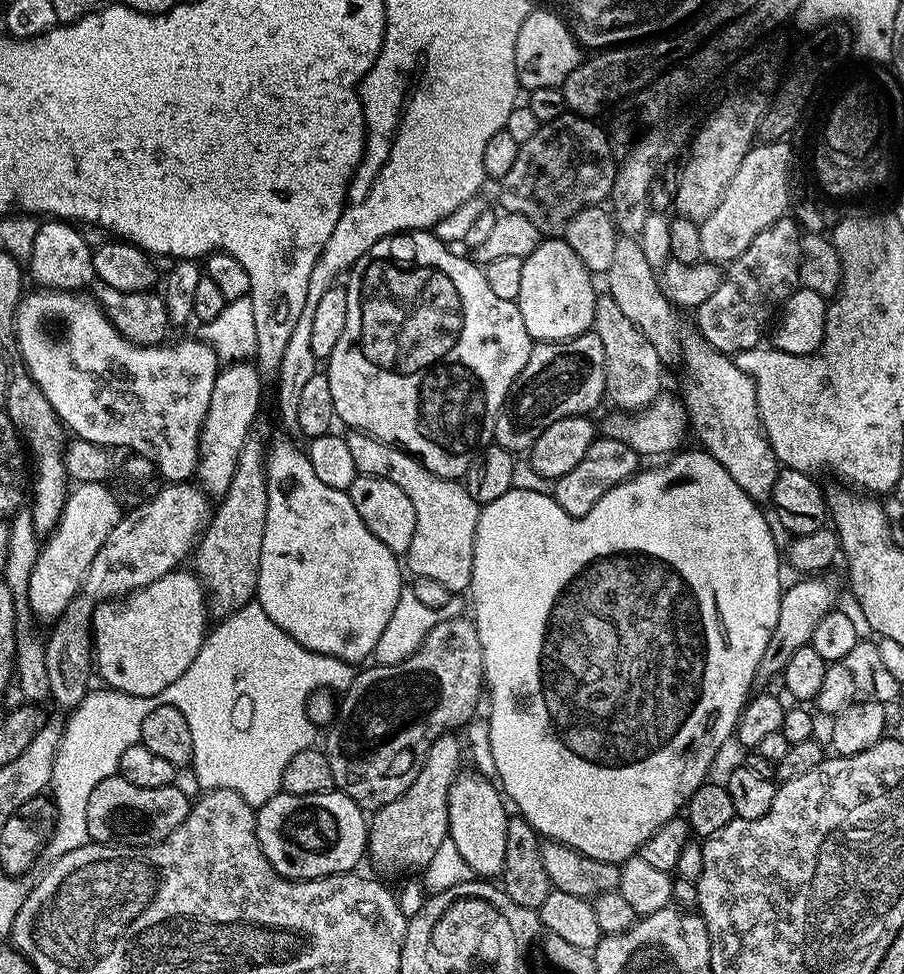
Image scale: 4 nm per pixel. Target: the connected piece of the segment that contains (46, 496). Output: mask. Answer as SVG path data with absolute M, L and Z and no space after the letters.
M19 362L8 365L8 389L2 397L2 408L11 418L14 427L26 441L26 448L36 455L36 481L30 484L30 511L34 518L34 530L37 534L47 534L60 520L64 504L70 491L68 471L64 469L64 450L66 447L66 429L56 416L56 412L46 402L46 394L30 378L30 374Z

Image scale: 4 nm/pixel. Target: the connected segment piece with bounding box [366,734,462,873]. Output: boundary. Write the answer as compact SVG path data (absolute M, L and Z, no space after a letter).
M445 734L439 736L434 743L430 746L427 756L424 757L424 762L421 764L418 774L414 778L414 782L410 782L410 786L406 789L403 794L398 798L394 798L394 802L390 802L386 806L382 806L377 812L371 813L370 823L368 825L368 846L366 849L367 859L373 860L378 867L384 872L392 872L395 868L401 868L404 872L416 872L419 873L421 870L428 867L430 858L434 858L434 854L438 851L438 846L442 846L442 842L448 839L448 795L450 794L450 786L454 782L454 778L461 771L462 765L460 765L460 748L462 752L462 744L455 740L455 735Z

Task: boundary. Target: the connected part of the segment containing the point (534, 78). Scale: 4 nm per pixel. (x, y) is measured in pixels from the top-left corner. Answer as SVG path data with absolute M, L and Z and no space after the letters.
M533 7L518 30L518 40L514 42L514 70L516 83L521 89L560 88L567 78L582 62L581 45L563 16L547 7Z

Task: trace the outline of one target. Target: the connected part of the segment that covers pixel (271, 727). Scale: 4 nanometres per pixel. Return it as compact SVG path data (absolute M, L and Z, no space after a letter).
M255 602L236 608L217 624L220 625L217 628L215 625L205 635L194 662L186 666L186 674L182 674L178 682L170 682L170 686L166 686L159 696L131 696L125 692L115 692L107 686L93 687L79 706L67 713L68 721L65 719L62 724L64 733L60 745L56 747L52 770L50 796L54 801L56 819L48 843L44 846L45 857L55 858L89 843L86 806L90 806L94 786L117 775L122 753L140 743L140 727L146 714L163 704L182 710L182 718L186 718L186 726L190 726L190 738L194 742L190 768L196 771L196 780L201 784L201 789L232 790L253 806L270 802L270 798L281 791L280 775L282 770L286 770L286 762L290 762L294 754L313 747L315 741L312 739L316 732L308 717L308 699L319 688L347 690L356 677L357 669L344 660L306 650L306 646L294 642L294 638L290 638L282 626L274 626L266 610Z

